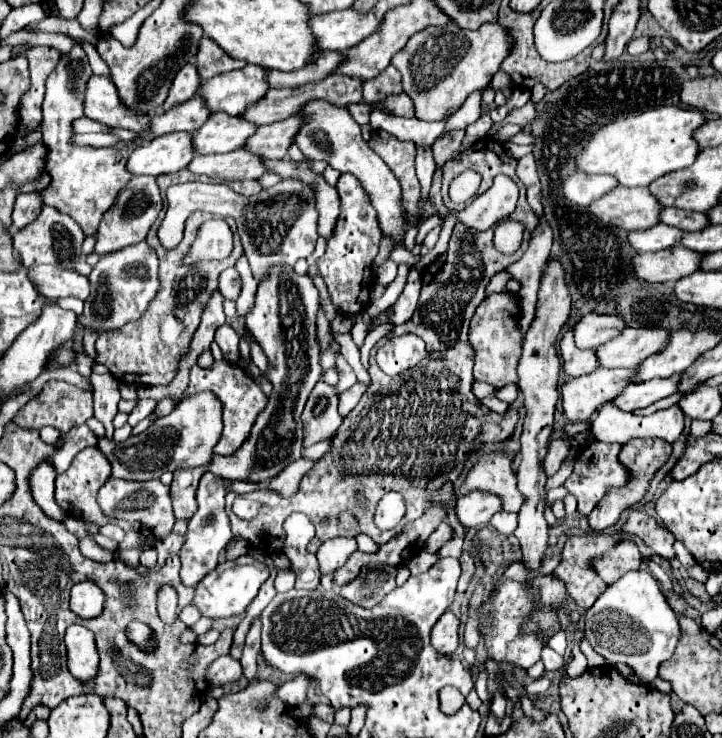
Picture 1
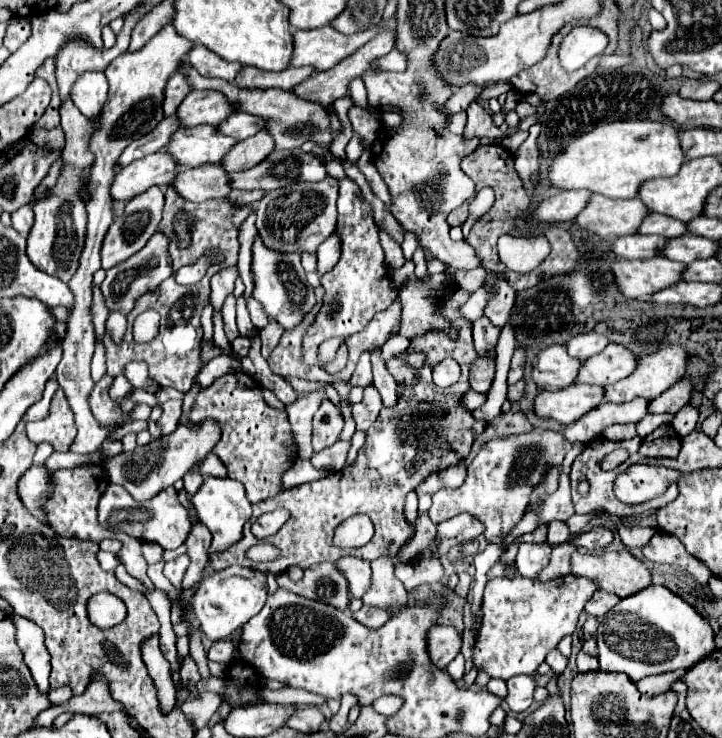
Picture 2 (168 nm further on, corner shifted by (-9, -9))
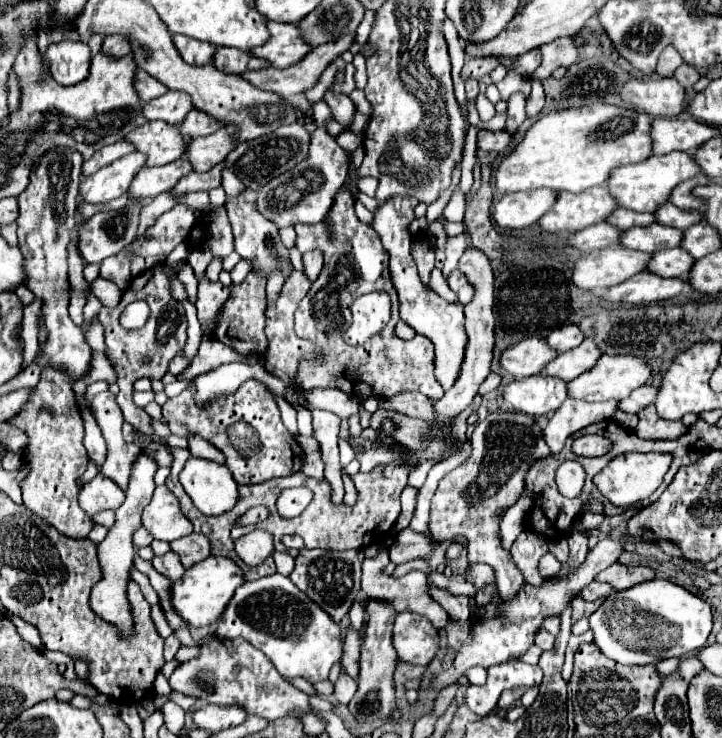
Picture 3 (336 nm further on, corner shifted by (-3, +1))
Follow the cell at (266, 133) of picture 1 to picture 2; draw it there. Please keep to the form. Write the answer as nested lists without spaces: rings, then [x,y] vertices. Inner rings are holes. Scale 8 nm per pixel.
[[[263,129],[257,135],[245,141],[239,141],[221,163],[225,165],[227,171],[247,171],[249,167],[255,167],[257,163],[261,163],[261,159],[265,159],[269,151],[275,151],[275,143],[269,131]]]

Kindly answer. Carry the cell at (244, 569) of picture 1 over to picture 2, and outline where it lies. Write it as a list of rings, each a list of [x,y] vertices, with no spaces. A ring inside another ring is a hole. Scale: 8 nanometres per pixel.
[[[231,565],[223,571],[207,575],[195,595],[193,595],[193,613],[201,625],[201,631],[211,639],[227,639],[231,637],[237,629],[245,625],[247,619],[257,615],[261,607],[265,605],[267,599],[267,575],[257,569],[241,567],[241,565]]]

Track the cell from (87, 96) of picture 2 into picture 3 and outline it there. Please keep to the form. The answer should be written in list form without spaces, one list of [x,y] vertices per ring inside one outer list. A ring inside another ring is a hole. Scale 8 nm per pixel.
[[[83,41],[51,43],[45,51],[51,65],[51,75],[61,85],[75,85],[89,75],[91,51]]]

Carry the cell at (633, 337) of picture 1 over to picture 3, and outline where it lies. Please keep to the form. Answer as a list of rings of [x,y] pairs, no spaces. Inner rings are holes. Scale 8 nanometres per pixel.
[[[585,339],[579,347],[569,349],[565,353],[559,353],[555,361],[549,361],[547,367],[543,367],[541,375],[547,377],[559,377],[561,381],[571,381],[591,369],[599,359],[599,349],[593,343],[593,339]]]

